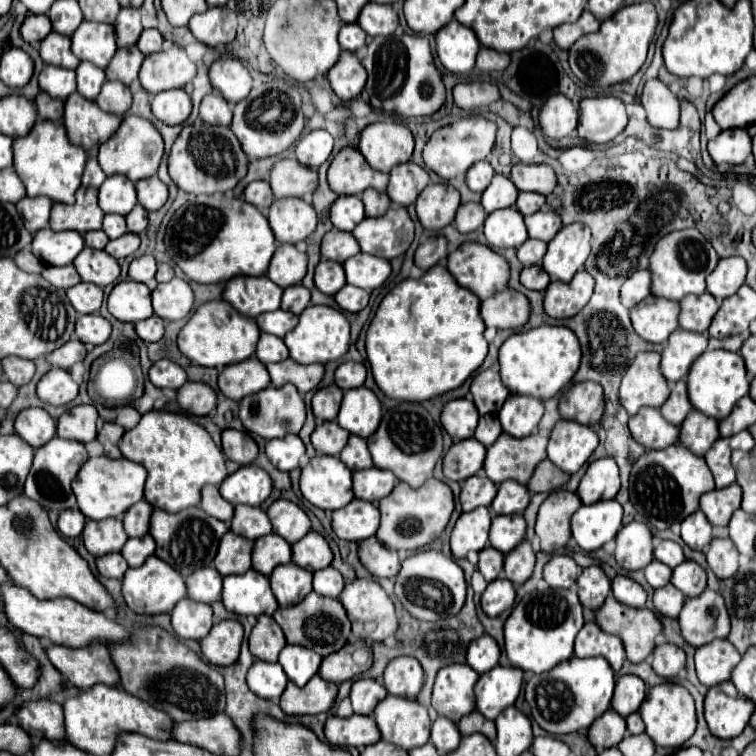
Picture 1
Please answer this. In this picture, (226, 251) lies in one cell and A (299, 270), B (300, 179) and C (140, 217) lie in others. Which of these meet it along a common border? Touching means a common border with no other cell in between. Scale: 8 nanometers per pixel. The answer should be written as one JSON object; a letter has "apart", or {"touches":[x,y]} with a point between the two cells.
{"A":{"touches":[272,256]},"B":"apart","C":"apart"}

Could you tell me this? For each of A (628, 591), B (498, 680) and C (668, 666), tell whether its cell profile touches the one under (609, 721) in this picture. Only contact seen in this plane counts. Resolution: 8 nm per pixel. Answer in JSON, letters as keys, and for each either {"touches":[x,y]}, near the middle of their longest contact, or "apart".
{"A":"apart","B":"apart","C":"apart"}

